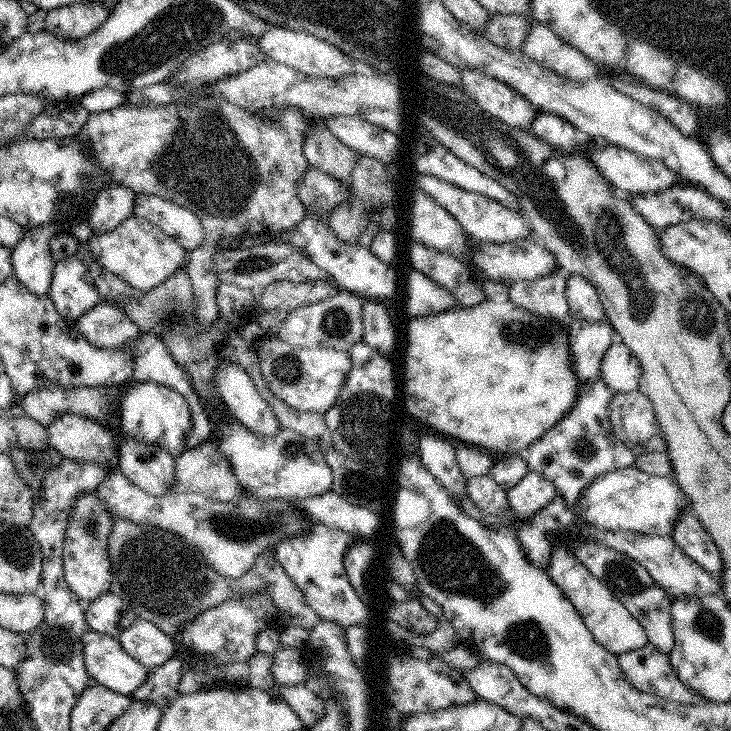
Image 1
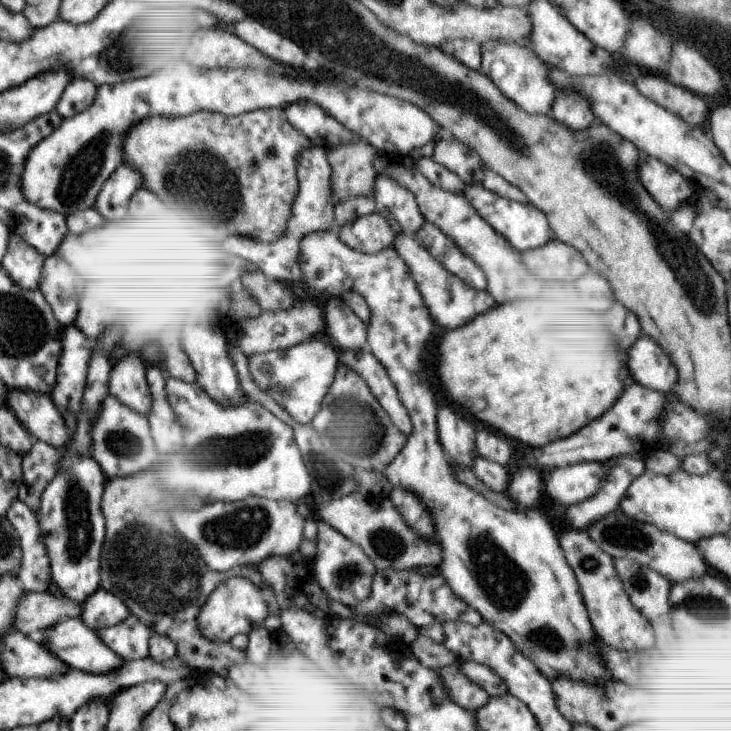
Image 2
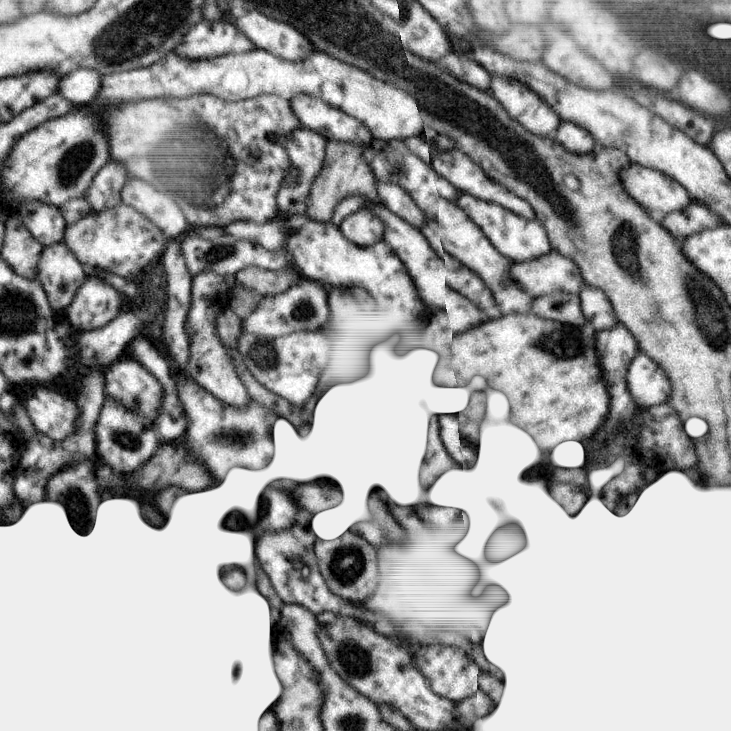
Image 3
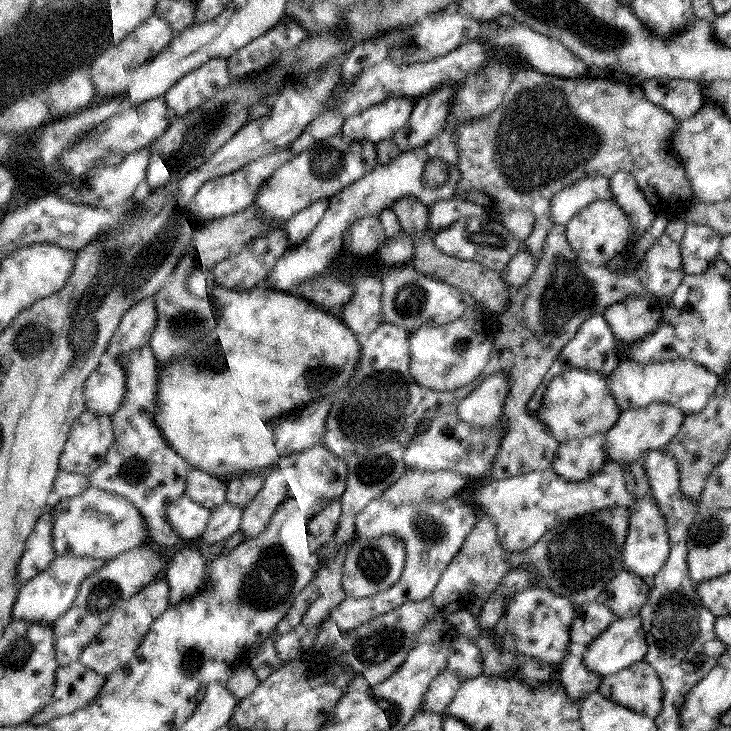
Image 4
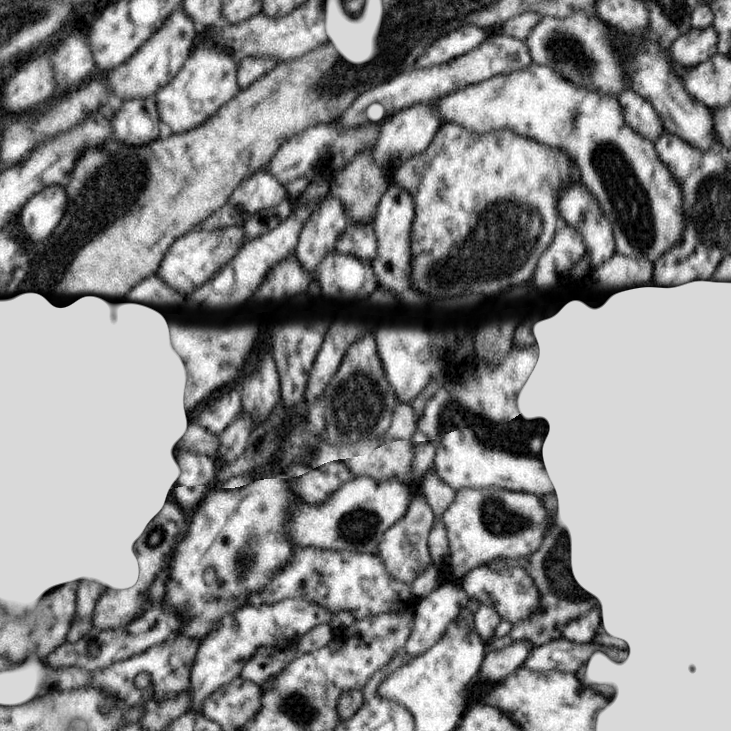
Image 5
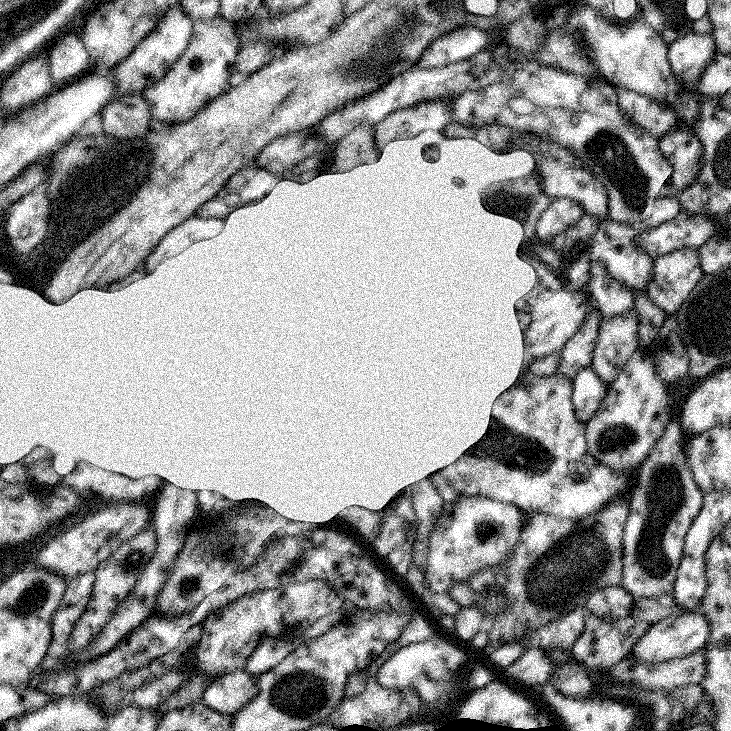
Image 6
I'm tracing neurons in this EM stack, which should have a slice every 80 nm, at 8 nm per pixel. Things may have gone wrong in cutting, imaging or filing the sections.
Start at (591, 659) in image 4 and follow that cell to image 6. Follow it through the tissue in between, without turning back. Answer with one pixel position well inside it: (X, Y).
(680, 635)

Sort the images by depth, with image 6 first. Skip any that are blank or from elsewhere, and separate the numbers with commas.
6, 5, 2, 3, 1, 4

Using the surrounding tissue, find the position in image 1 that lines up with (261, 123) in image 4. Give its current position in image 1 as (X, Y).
(430, 142)

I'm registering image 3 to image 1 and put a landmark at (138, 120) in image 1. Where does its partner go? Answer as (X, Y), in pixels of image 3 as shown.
(123, 107)

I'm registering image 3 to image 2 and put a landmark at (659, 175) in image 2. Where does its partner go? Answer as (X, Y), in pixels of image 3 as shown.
(661, 188)

